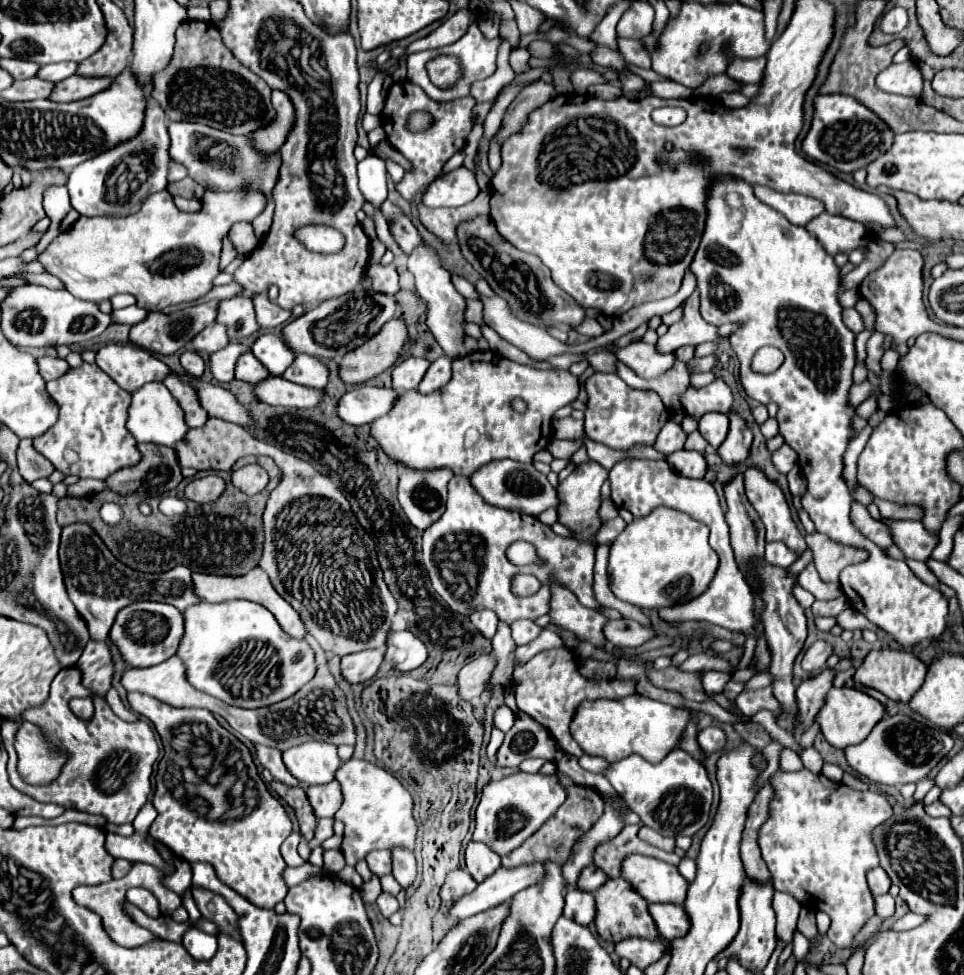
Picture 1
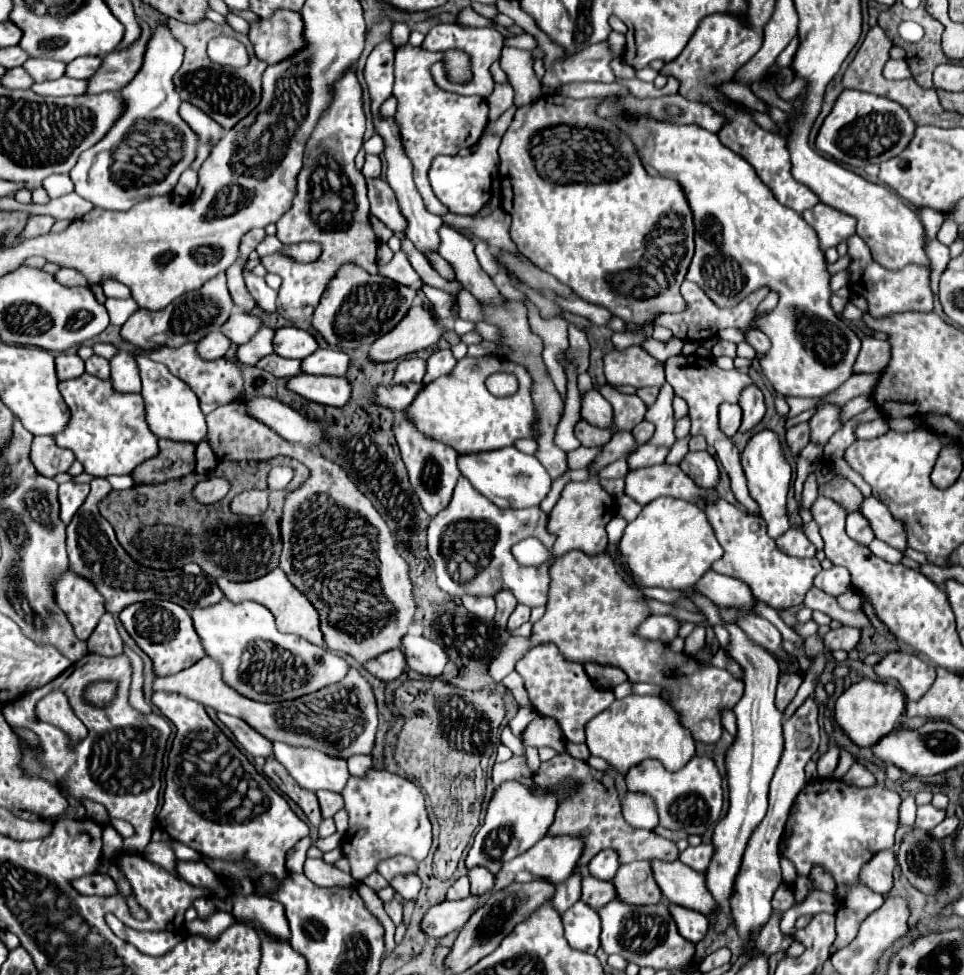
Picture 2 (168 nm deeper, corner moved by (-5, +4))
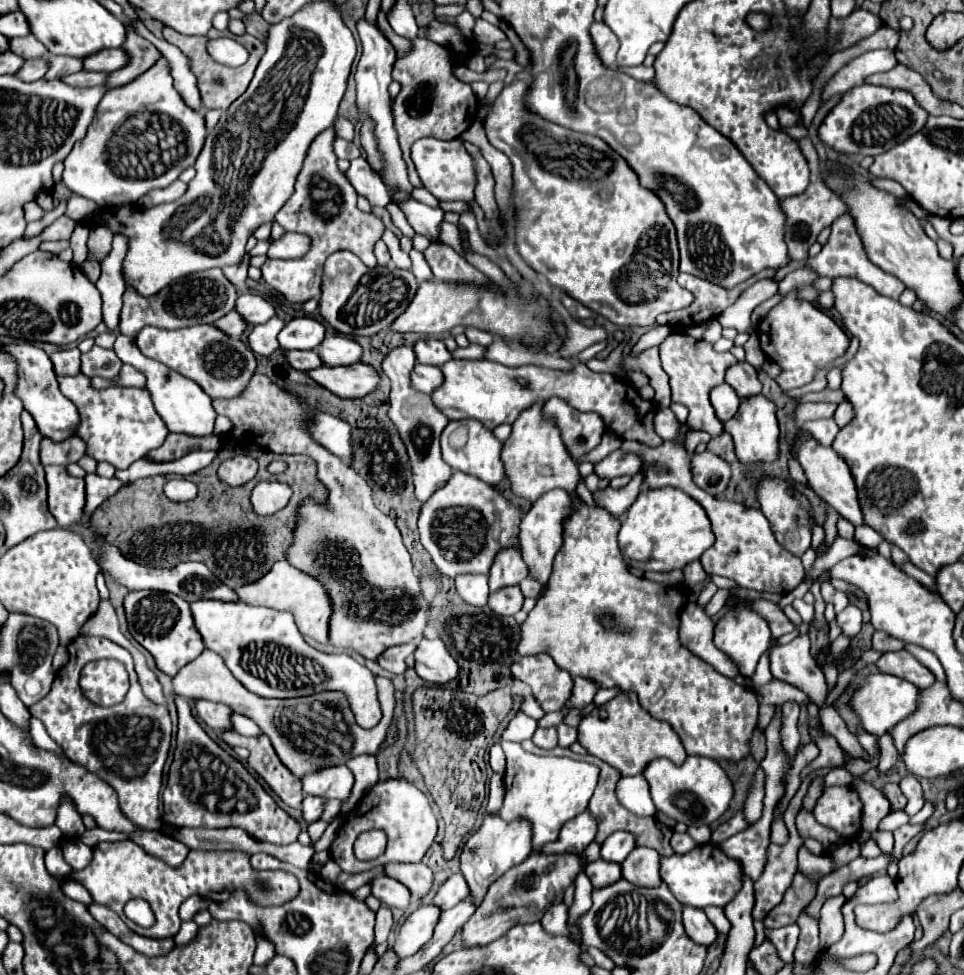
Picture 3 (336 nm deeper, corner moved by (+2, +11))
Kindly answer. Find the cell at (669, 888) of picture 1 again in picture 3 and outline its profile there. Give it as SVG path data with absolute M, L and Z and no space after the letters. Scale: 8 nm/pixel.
M714 843L698 845L686 855L662 857L660 875L682 905L692 905L698 909L704 909L708 905L724 907L730 899L734 899L736 891L740 891L742 887L742 865L738 863L738 859L730 859L720 849L720 845Z

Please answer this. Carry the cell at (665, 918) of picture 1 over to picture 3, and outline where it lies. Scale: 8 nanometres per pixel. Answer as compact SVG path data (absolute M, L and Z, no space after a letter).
M684 907L684 929L688 937L700 945L712 945L714 939L718 937L716 927L708 921L702 909L696 907Z

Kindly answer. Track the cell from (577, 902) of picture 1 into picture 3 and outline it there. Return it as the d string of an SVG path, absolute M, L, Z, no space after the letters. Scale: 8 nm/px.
M596 859L586 867L586 873L594 887L606 887L618 879L622 879L622 869L618 863L608 863L604 859Z

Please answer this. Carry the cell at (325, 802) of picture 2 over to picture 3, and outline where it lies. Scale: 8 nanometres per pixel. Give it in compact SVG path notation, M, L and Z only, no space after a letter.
M312 795L304 797L304 801L302 801L302 819L306 823L318 821L322 811L324 811L324 799L322 797L312 797Z

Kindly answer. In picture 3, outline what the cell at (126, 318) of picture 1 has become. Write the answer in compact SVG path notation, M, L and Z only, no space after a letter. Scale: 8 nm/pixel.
M114 235L110 257L102 261L102 273L96 281L96 287L102 295L102 311L104 311L104 323L106 327L118 335L118 317L122 309L122 293L126 289L126 283L122 279L122 259L126 257L126 235Z

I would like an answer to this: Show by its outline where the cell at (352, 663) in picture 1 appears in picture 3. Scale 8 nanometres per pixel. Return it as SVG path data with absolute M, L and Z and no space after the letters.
M410 645L390 647L378 657L378 665L390 673L404 673L408 669L406 657L412 655L412 651L414 651L414 647L410 647Z

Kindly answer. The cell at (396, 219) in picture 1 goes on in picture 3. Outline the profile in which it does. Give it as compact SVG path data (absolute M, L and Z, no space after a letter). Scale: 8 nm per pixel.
M358 157L354 161L350 161L350 167L346 171L348 181L354 185L358 195L364 195L370 205L378 205L378 207L386 207L390 203L388 191L382 183L382 179L370 169L370 165L366 163L364 157Z

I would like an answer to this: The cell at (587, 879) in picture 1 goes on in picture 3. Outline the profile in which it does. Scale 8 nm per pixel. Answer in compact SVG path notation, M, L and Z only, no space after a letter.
M616 831L602 843L602 859L622 863L634 847L636 847L634 835L630 835L628 831Z

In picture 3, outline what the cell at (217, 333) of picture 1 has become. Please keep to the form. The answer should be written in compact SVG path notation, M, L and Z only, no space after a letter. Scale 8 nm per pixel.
M246 293L246 295L240 295L238 301L236 301L236 311L250 323L250 325L258 325L258 323L266 323L268 319L272 319L276 315L274 311L274 305L256 295L256 293Z

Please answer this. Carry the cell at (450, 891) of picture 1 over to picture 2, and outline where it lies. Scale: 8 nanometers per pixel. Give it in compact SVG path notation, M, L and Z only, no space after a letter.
M461 876L455 880L455 884L449 888L447 892L447 900L461 900L461 898L467 898L469 896L469 878L467 876Z

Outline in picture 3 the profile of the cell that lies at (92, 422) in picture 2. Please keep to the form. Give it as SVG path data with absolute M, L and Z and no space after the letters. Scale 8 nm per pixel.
M74 375L74 377L58 377L62 393L78 407L80 411L80 425L78 425L78 435L86 441L88 445L88 455L94 457L96 461L108 461L116 469L126 469L130 463L146 457L152 449L160 447L170 431L166 431L166 423L162 423L162 417L158 411L154 411L154 403L150 399L150 391L146 389L136 389L136 387L108 387L102 391L96 391L90 387L90 379L86 375Z

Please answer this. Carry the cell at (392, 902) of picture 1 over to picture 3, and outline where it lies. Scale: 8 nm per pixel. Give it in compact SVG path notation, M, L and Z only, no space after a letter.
M382 905L378 909L378 913L376 913L376 929L374 929L376 935L374 935L374 943L372 945L380 945L380 943L384 943L388 939L392 923L394 923L392 921L392 911L386 905Z

